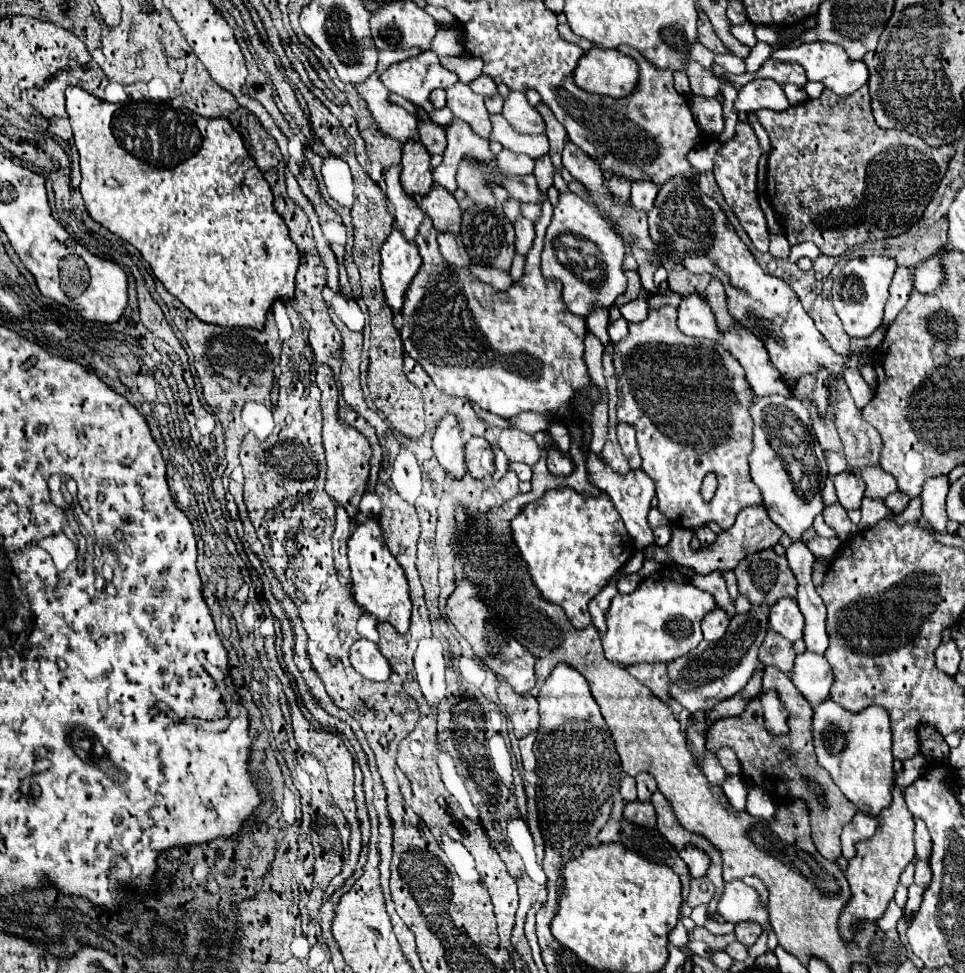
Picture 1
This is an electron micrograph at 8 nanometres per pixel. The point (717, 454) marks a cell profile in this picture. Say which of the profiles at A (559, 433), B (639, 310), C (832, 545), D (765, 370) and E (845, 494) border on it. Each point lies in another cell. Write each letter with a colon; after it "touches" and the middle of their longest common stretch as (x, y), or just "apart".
A: apart
B: touches (642, 320)
C: apart
D: touches (740, 365)
E: apart

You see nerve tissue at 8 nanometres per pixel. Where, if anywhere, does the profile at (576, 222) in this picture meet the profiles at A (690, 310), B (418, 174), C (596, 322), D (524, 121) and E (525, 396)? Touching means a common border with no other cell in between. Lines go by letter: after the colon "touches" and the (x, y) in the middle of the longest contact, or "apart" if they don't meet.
A: apart
B: apart
C: touches (596, 310)
D: apart
E: touches (555, 279)

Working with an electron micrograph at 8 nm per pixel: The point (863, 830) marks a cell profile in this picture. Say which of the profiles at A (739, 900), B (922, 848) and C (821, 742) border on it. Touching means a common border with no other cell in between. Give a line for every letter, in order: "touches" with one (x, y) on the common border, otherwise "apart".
A: apart
B: apart
C: touches (866, 813)

